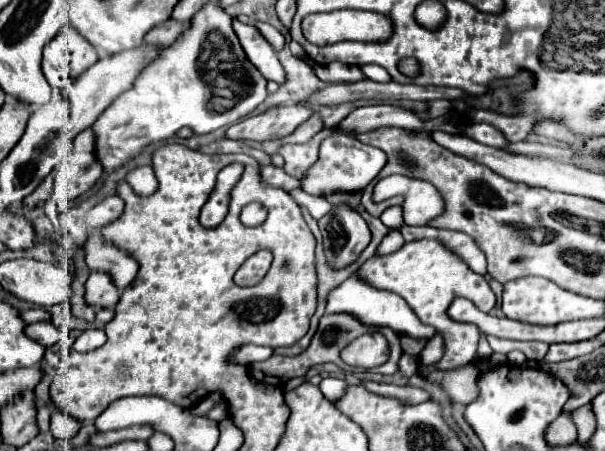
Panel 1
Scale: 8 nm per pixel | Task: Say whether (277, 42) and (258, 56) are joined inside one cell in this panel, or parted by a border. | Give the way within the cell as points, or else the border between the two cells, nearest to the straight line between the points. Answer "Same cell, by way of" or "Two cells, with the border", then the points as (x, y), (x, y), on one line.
Two cells, with the border (252, 23), (262, 34), (262, 37), (277, 52)

